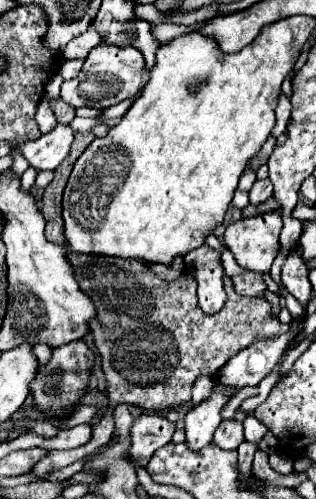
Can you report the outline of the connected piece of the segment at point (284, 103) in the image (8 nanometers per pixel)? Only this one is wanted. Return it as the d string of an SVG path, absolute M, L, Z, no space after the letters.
M280 94L278 106L276 106L276 126L274 126L272 134L274 136L280 136L286 130L288 120L290 120L290 100L284 94Z

